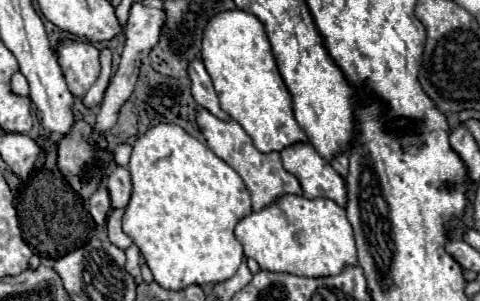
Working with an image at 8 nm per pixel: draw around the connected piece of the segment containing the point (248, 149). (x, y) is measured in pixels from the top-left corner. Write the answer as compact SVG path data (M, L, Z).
M198 110L198 126L200 126L210 150L218 158L222 158L226 164L230 164L240 174L240 178L244 180L244 184L252 196L252 210L254 212L268 208L270 204L274 204L284 194L302 196L302 188L300 188L298 180L290 172L284 170L280 154L278 152L270 152L270 154L258 152L252 138L244 132L244 128L238 122L234 122L234 120L224 122L224 120L218 120L216 116L212 116L208 110Z

